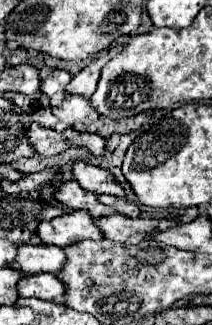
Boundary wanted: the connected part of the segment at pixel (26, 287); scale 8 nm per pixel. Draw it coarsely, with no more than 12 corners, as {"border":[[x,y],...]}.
{"border":[[55,274],[23,276],[17,282],[19,298],[35,296],[59,302],[63,282]]}

